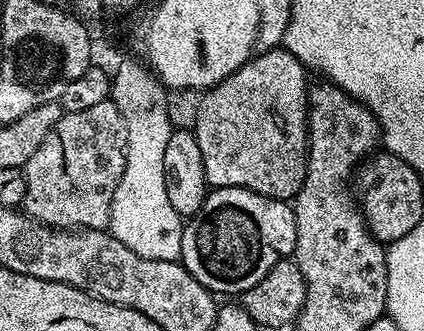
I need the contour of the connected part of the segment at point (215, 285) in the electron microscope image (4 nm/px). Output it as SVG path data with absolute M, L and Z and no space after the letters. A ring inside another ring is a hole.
M242 187L212 189L202 207L187 218L179 262L212 294L250 291L274 263L296 252L296 210L288 201L258 195Z

